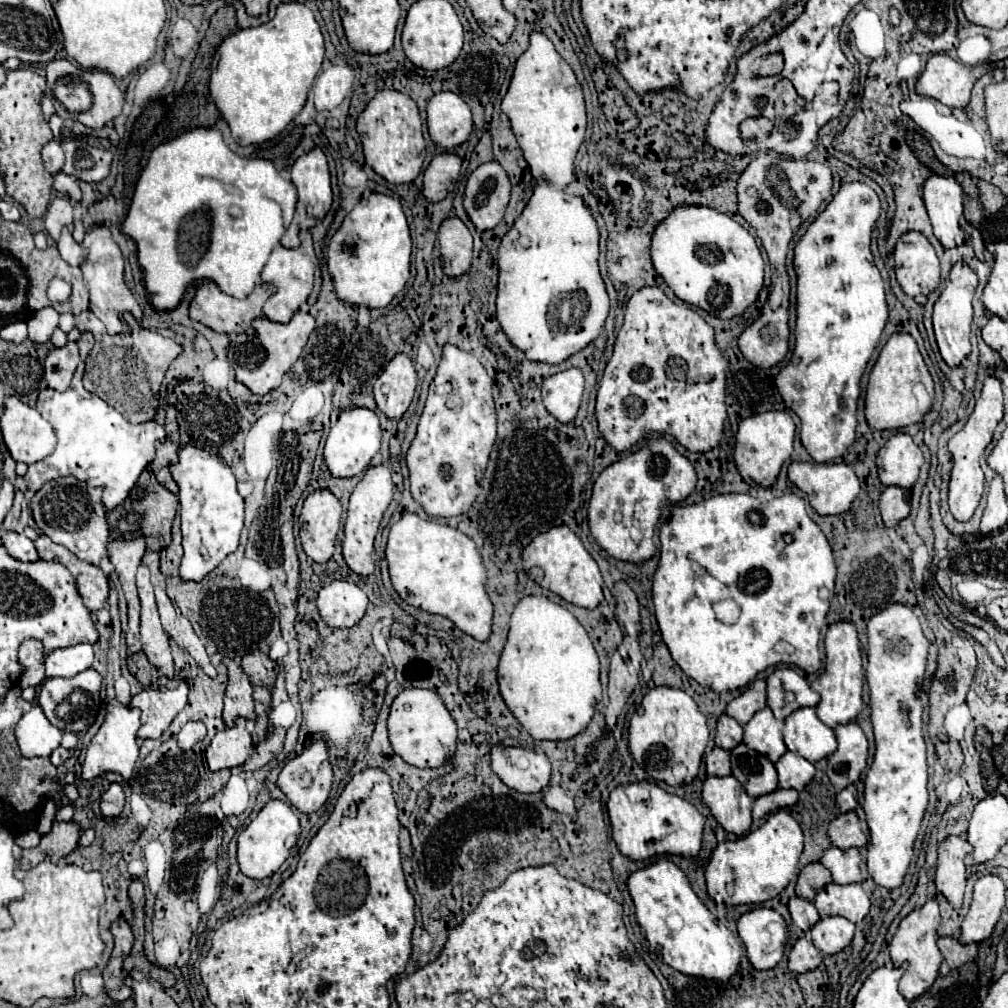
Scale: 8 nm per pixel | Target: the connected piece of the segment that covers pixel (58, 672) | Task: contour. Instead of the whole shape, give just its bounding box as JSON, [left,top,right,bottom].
[46,644,94,678]

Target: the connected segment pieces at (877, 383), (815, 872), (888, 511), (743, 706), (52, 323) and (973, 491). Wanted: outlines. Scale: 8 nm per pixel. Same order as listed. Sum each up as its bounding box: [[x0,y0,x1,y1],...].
[[864,332,934,430],[796,862,832,902],[878,486,910,526],[726,680,766,724],[28,306,58,344],[948,374,1004,520]]

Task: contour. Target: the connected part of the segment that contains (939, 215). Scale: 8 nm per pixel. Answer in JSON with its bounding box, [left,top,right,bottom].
[922,174,964,248]

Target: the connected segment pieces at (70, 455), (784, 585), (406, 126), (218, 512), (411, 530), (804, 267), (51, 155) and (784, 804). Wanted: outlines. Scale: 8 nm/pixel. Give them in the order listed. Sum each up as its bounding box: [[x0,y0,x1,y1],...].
[[24,332,166,510],[652,494,836,692],[356,90,426,184],[170,446,244,582],[386,514,492,642],[776,182,888,462],[42,140,64,174],[752,790,798,820]]

